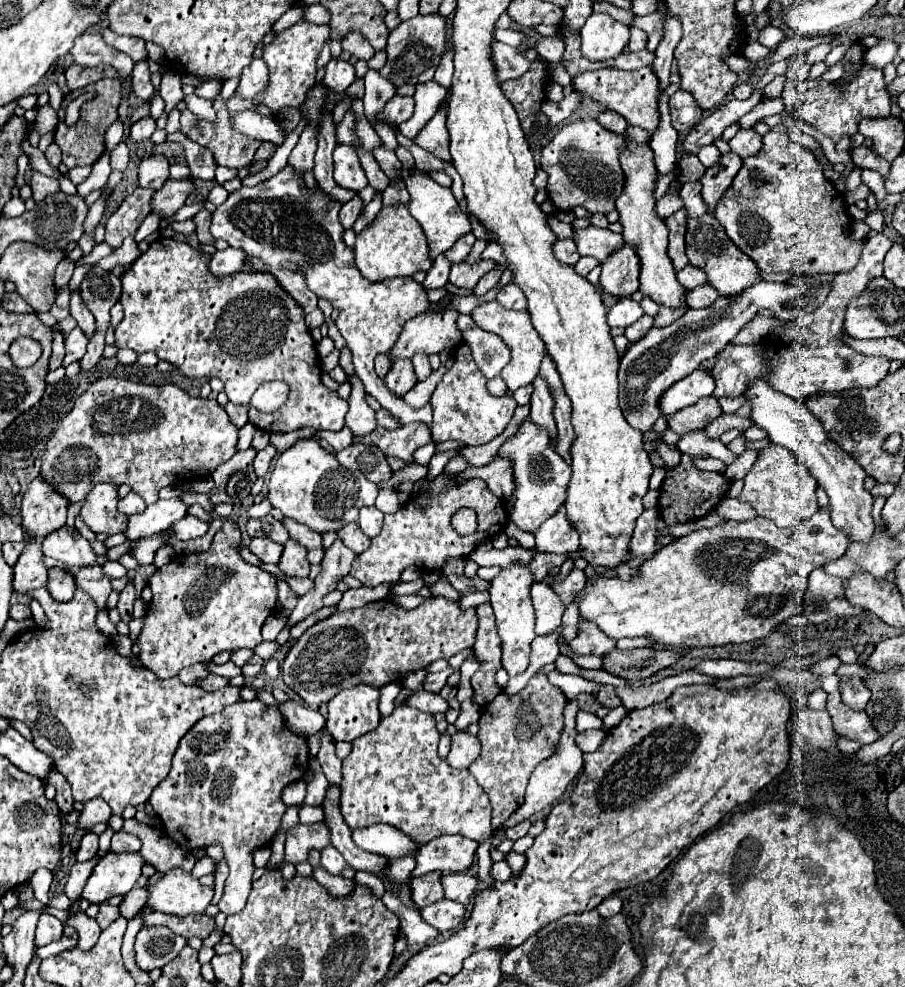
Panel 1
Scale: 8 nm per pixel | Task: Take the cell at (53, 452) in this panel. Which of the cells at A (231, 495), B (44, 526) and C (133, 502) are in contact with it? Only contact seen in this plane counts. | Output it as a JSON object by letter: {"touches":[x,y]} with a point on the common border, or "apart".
{"A":{"touches":[224,461]},"B":{"touches":[55,488]},"C":{"touches":[140,496]}}

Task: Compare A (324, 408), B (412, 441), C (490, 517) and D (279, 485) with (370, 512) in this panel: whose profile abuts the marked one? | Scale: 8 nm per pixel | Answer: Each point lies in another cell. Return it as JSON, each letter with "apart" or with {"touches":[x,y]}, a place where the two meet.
{"A":"apart","B":"apart","C":{"touches":[380,528]},"D":{"touches":[360,508]}}

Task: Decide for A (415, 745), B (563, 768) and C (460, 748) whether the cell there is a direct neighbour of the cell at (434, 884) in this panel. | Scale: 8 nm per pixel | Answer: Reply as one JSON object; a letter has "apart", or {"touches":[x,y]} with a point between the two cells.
{"A":"apart","B":"apart","C":"apart"}

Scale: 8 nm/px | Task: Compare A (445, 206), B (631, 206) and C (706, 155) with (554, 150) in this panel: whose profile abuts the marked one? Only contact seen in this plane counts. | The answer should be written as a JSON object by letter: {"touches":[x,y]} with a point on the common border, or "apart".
{"A":"apart","B":{"touches":[621,172]},"C":"apart"}

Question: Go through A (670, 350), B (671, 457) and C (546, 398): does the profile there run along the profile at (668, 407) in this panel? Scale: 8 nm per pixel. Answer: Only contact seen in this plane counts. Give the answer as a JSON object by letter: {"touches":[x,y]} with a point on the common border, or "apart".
{"A":{"touches":[668,387]},"B":"apart","C":"apart"}

